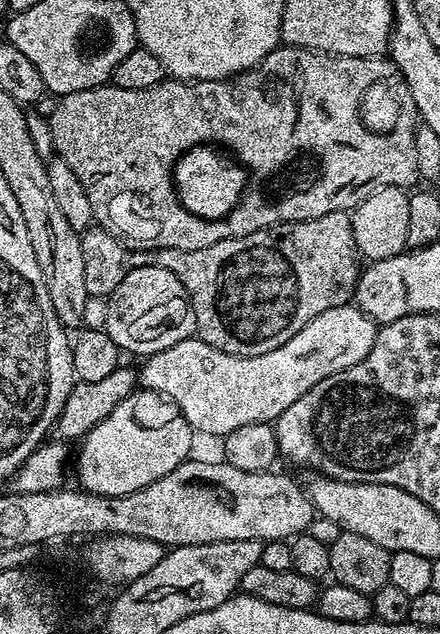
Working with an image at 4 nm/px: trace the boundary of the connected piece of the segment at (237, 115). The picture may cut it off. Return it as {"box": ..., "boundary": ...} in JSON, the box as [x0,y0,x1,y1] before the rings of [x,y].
{"box":[50,45,422,251],"boundary":[[[281,45],[279,47],[275,47],[270,52],[270,54],[267,55],[266,58],[260,62],[260,64],[258,64],[257,67],[252,67],[248,71],[243,71],[241,75],[233,75],[230,79],[215,79],[214,81],[202,81],[201,79],[197,79],[195,81],[185,81],[182,79],[173,79],[171,77],[168,77],[165,78],[163,82],[154,85],[152,88],[146,89],[124,89],[115,85],[105,85],[102,87],[91,87],[85,91],[75,91],[74,93],[63,96],[63,98],[60,99],[58,109],[54,109],[54,113],[50,116],[50,123],[52,123],[52,143],[54,146],[56,146],[55,154],[59,156],[59,158],[64,159],[66,165],[68,165],[70,169],[74,171],[75,176],[78,177],[78,180],[81,181],[84,189],[90,189],[90,185],[94,185],[94,183],[102,183],[102,179],[104,179],[104,183],[106,183],[106,177],[110,177],[110,181],[114,181],[114,185],[116,185],[116,179],[118,179],[118,175],[120,175],[120,173],[124,173],[124,169],[128,171],[128,167],[124,167],[124,163],[126,163],[126,165],[130,163],[130,149],[122,149],[122,147],[120,147],[120,143],[124,145],[124,141],[120,141],[120,131],[122,131],[122,135],[124,135],[124,131],[134,131],[134,121],[136,121],[136,119],[144,119],[144,121],[148,121],[148,119],[154,119],[154,115],[156,115],[154,111],[180,111],[178,115],[174,115],[174,117],[176,117],[176,119],[174,119],[176,123],[174,123],[174,127],[170,129],[170,133],[166,135],[166,139],[168,139],[168,151],[166,151],[166,153],[170,153],[170,149],[174,147],[174,153],[184,154],[184,152],[188,150],[189,143],[197,143],[199,145],[202,143],[203,139],[220,139],[220,143],[228,143],[228,151],[225,151],[224,156],[225,159],[232,159],[232,155],[236,155],[236,159],[248,159],[248,163],[252,163],[252,175],[248,175],[248,179],[252,179],[252,183],[248,183],[248,187],[244,187],[244,191],[240,191],[237,203],[232,203],[231,215],[229,215],[228,218],[224,219],[220,223],[212,223],[212,227],[208,227],[208,223],[200,223],[200,219],[192,219],[192,215],[184,215],[184,211],[180,211],[180,207],[93,207],[95,218],[99,220],[99,222],[104,222],[101,224],[107,225],[113,232],[115,232],[117,236],[123,237],[125,240],[127,240],[128,243],[132,241],[142,241],[144,243],[162,243],[164,246],[166,246],[167,243],[180,243],[180,249],[183,251],[206,249],[218,241],[237,239],[238,237],[249,235],[255,231],[264,231],[268,227],[275,227],[278,223],[301,223],[307,219],[326,217],[326,213],[334,213],[335,211],[351,212],[357,207],[360,202],[362,202],[362,200],[365,199],[367,195],[374,193],[378,189],[382,189],[383,187],[402,187],[408,189],[412,187],[410,185],[415,181],[415,179],[417,181],[421,178],[422,167],[418,163],[418,153],[415,151],[415,137],[418,128],[418,116],[416,113],[414,97],[410,93],[410,89],[406,85],[406,81],[403,77],[401,77],[400,71],[395,65],[393,65],[391,58],[388,57],[346,57],[345,55],[325,55],[318,51],[307,51],[305,47],[294,48],[287,45]]]}

